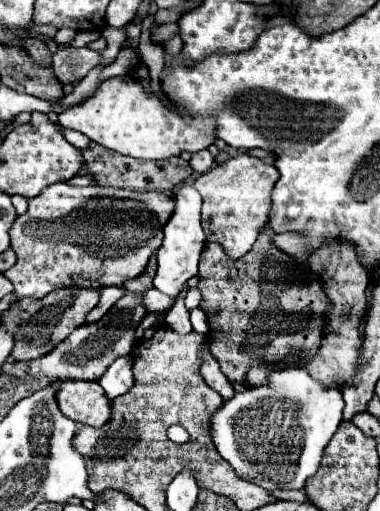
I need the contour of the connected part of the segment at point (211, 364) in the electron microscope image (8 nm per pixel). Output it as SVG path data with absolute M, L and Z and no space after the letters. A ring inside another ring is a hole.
M206 340L206 346L204 346L204 352L202 352L202 364L200 364L200 374L202 378L206 380L208 386L212 386L212 390L216 388L216 392L222 396L222 398L228 398L234 394L234 388L230 384L230 380L222 374L216 358L212 356L210 348L208 348L208 340Z

